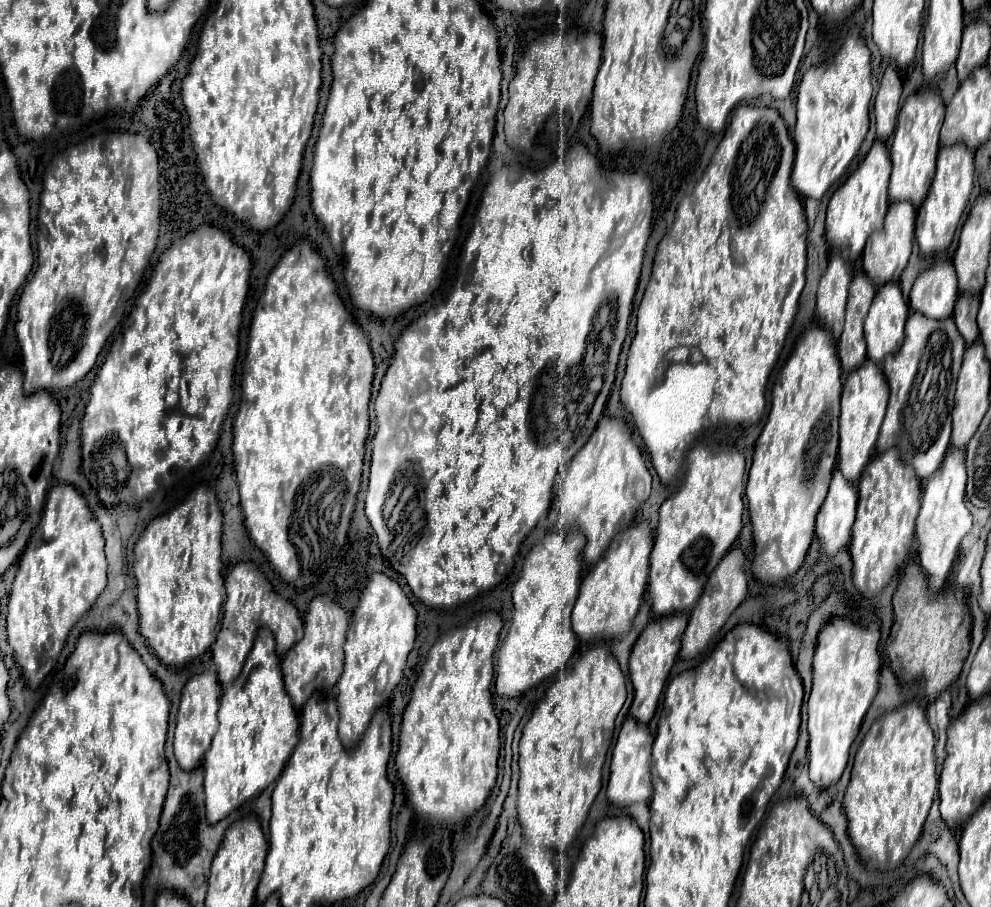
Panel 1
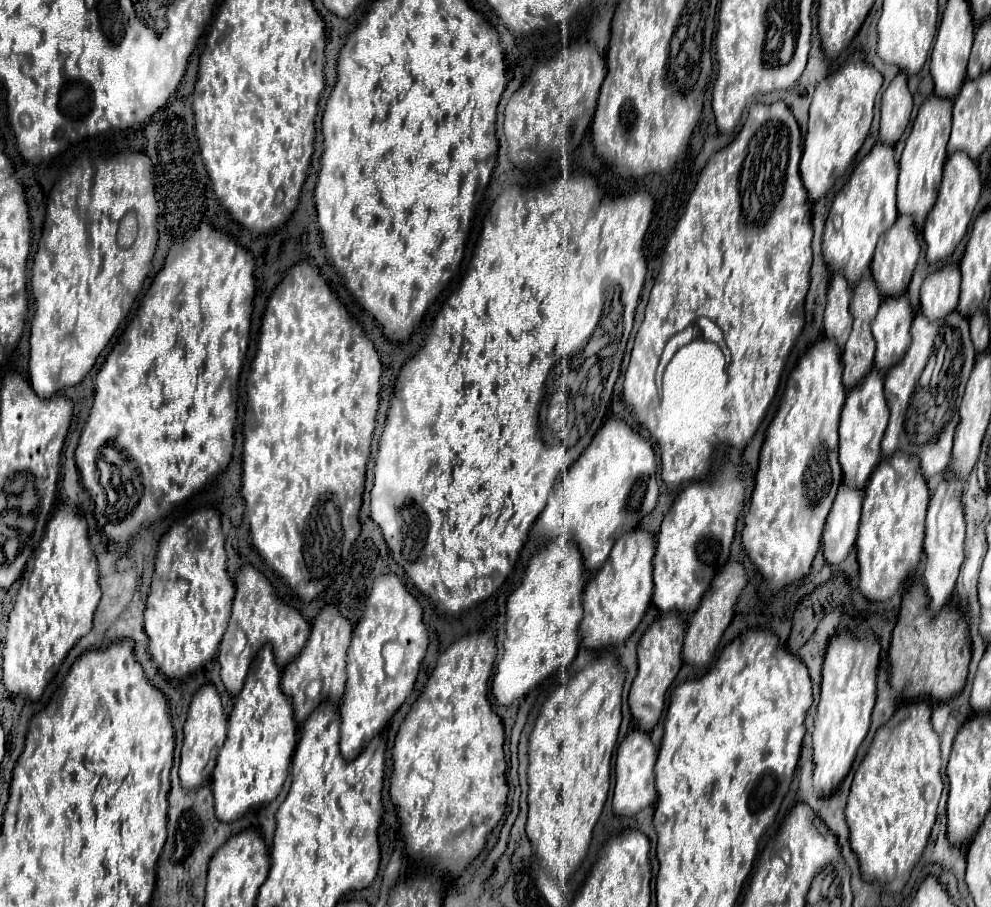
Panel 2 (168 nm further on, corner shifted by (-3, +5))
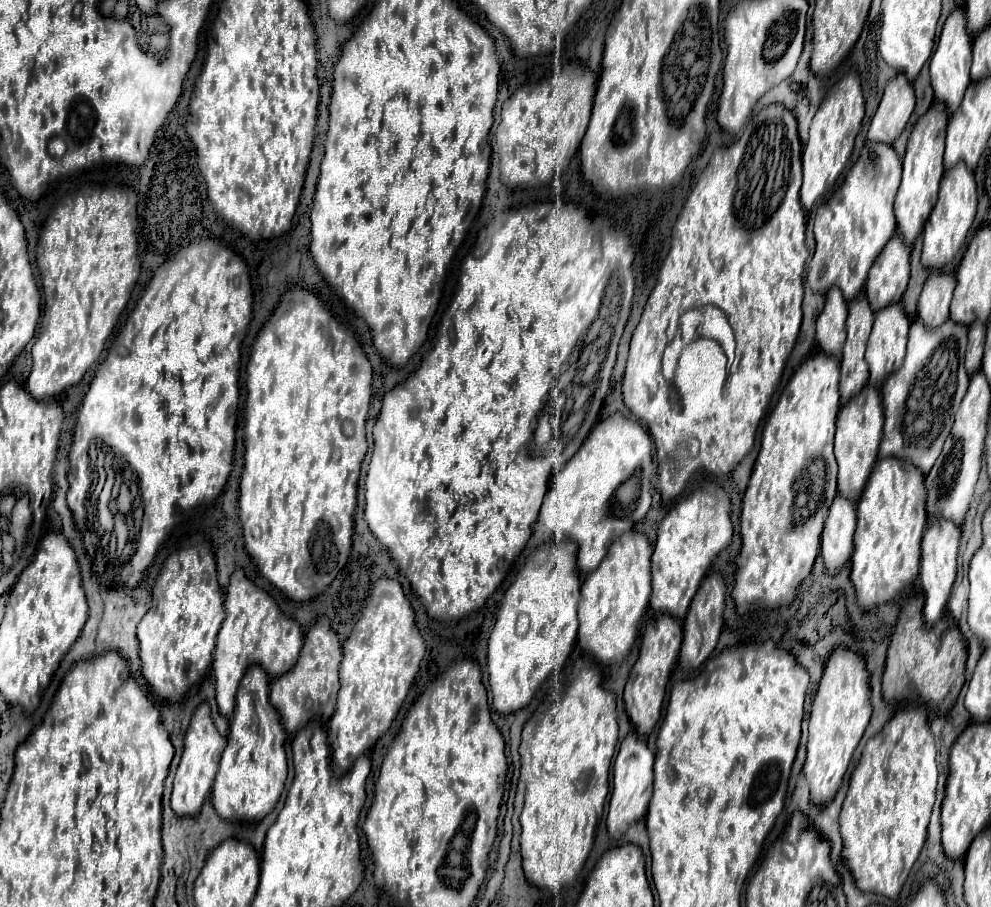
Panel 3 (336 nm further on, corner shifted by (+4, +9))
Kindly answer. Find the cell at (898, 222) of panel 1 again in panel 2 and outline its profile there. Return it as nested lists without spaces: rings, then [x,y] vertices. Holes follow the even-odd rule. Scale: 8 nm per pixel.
[[[899,215],[895,225],[879,237],[879,243],[877,243],[877,249],[875,249],[875,255],[873,255],[873,263],[871,263],[871,273],[877,281],[879,291],[885,297],[905,293],[905,289],[911,281],[911,275],[913,275],[913,269],[917,265],[917,259],[919,259],[919,251],[921,251],[919,231],[917,231],[913,219],[909,215]]]

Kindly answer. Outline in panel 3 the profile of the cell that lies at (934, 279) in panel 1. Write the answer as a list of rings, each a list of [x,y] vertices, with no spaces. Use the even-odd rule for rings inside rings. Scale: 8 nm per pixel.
[[[938,273],[928,277],[918,299],[918,317],[924,321],[926,327],[936,329],[948,319],[954,287],[956,277],[952,273]]]

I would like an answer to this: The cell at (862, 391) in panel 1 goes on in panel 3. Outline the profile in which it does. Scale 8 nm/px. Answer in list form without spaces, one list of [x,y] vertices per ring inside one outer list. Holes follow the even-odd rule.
[[[866,385],[850,403],[842,407],[836,421],[836,459],[838,459],[838,493],[850,501],[858,501],[864,485],[870,477],[870,471],[878,457],[878,447],[882,439],[882,427],[884,427],[884,407],[882,399],[876,387]]]

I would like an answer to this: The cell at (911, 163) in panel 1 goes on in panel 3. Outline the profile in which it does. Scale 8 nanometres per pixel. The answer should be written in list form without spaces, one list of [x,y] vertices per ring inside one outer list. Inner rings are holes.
[[[934,103],[924,117],[918,119],[904,157],[904,173],[902,173],[902,183],[896,195],[896,219],[898,219],[898,231],[906,243],[906,247],[912,247],[916,237],[922,233],[924,223],[928,221],[930,211],[936,205],[938,199],[938,189],[940,189],[940,179],[944,175],[944,139],[946,139],[946,125],[948,125],[948,113],[942,103]]]

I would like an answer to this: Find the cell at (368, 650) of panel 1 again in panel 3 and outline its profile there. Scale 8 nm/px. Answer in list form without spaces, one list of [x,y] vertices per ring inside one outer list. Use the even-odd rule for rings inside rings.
[[[382,577],[374,583],[364,615],[354,625],[342,649],[338,705],[328,729],[328,743],[332,749],[330,769],[334,777],[346,775],[354,761],[372,749],[390,729],[426,651],[424,639],[414,625],[414,609],[398,581]]]

